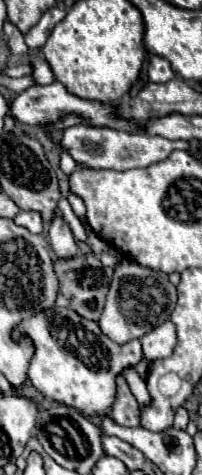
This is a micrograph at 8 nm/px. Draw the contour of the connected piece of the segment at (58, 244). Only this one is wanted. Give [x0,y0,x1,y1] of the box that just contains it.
[48,210,76,258]

